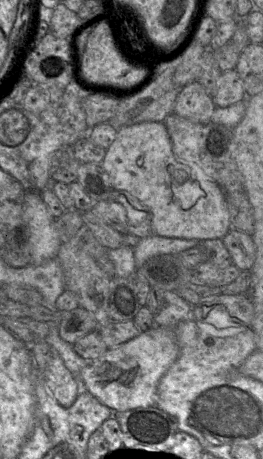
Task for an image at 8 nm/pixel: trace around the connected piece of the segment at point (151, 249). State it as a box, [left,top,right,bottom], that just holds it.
[133,234,205,267]

